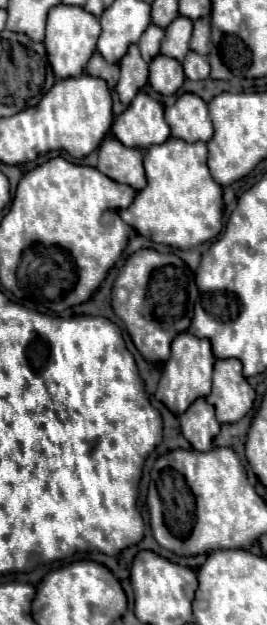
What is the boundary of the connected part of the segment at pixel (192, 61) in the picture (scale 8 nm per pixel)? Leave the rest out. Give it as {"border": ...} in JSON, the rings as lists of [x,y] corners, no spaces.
{"border":[[[190,50],[190,54],[186,56],[186,60],[182,62],[182,66],[184,66],[186,78],[190,78],[190,80],[206,80],[208,74],[210,74],[210,64],[208,64],[208,60],[206,60],[204,56],[192,52],[192,50]]]}

